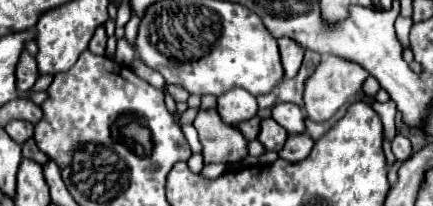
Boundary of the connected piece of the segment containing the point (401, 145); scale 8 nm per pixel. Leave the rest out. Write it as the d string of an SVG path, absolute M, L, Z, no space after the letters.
M396 135L394 141L392 141L392 153L394 153L396 159L406 161L406 159L412 155L412 145L410 145L410 141L408 141L404 135Z

